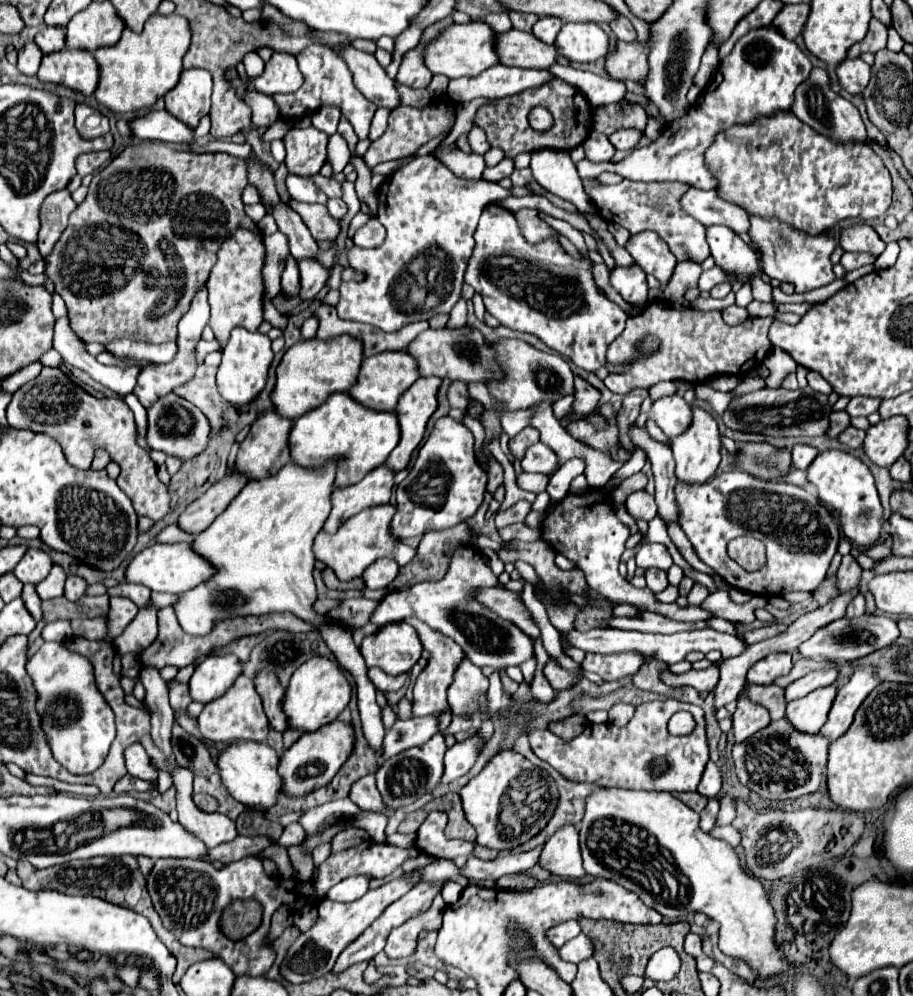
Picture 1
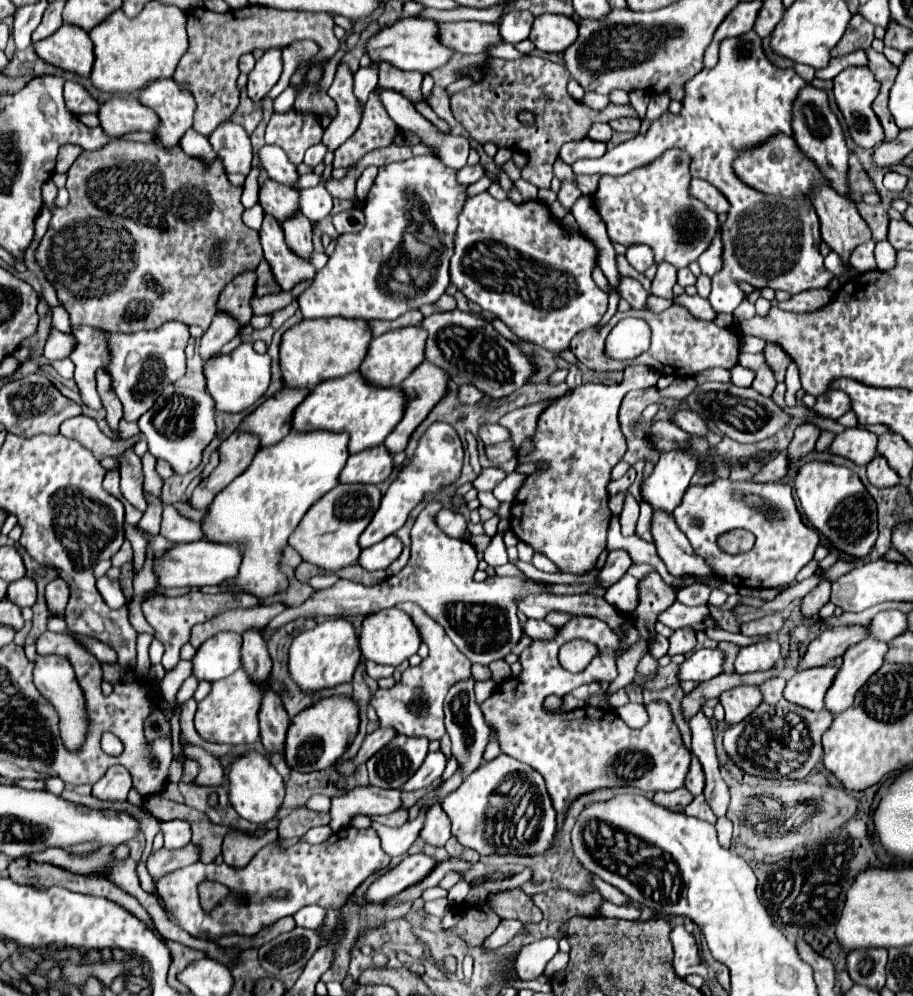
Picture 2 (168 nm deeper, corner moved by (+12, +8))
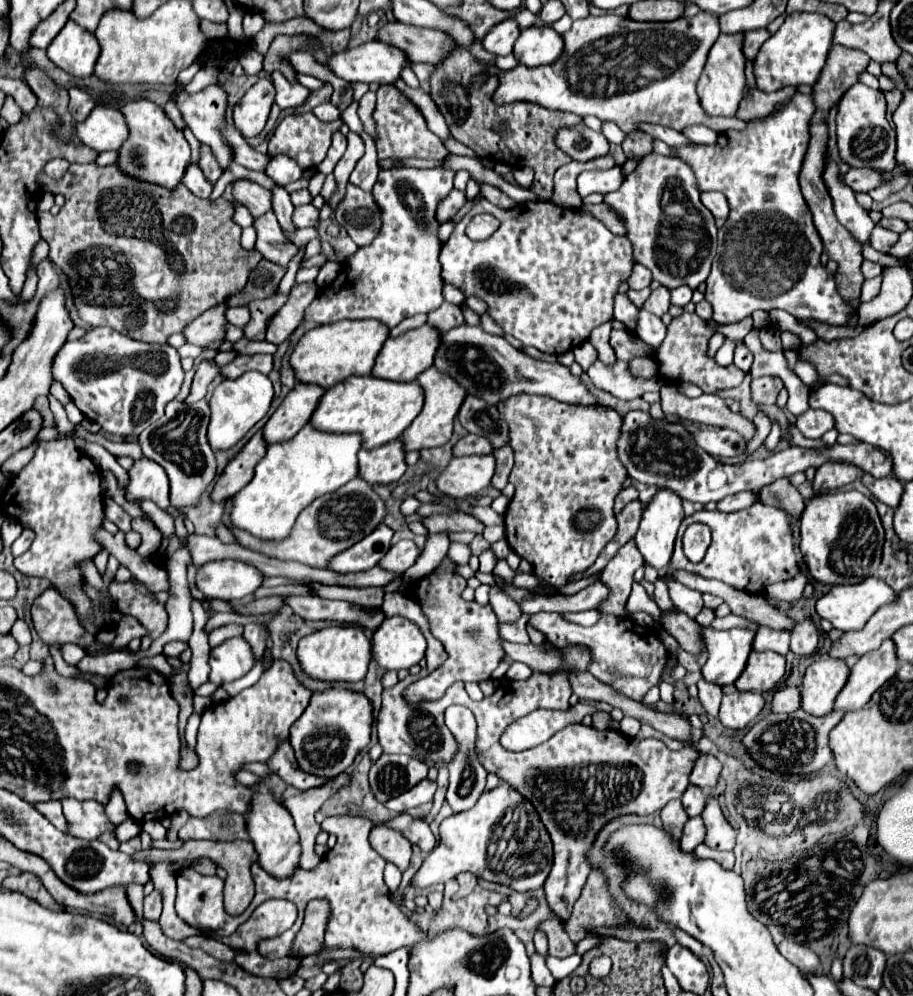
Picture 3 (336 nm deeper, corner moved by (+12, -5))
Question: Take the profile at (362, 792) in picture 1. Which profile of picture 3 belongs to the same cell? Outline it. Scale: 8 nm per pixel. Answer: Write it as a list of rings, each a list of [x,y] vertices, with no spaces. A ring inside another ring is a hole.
[[[398,814],[388,822],[384,822],[384,826],[400,832],[404,838],[408,838],[412,844],[418,844],[420,848],[434,848],[436,844],[428,824],[420,818],[412,818],[410,814]]]

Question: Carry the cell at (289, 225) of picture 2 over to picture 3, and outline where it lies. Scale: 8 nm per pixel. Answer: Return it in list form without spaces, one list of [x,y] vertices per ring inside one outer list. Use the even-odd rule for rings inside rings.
[[[276,186],[276,188],[272,190],[272,194],[274,194],[274,198],[272,198],[272,210],[274,210],[274,214],[276,214],[278,222],[280,222],[280,228],[282,228],[286,234],[296,232],[298,228],[296,228],[294,222],[292,222],[294,206],[292,206],[292,202],[290,202],[290,194],[288,194],[282,186]]]

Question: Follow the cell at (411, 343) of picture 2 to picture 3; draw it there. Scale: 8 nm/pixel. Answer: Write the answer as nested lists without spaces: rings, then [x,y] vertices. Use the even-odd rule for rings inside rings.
[[[428,324],[416,328],[416,330],[410,330],[410,332],[404,332],[396,338],[388,338],[376,358],[376,364],[372,368],[372,376],[376,378],[382,378],[382,380],[392,380],[392,382],[412,382],[418,378],[420,372],[428,370],[432,366],[432,360],[434,360],[434,352],[440,344],[440,332]]]

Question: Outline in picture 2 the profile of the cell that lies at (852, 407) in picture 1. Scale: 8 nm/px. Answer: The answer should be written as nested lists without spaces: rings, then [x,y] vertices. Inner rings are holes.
[[[830,389],[828,393],[822,393],[822,395],[816,397],[816,403],[814,403],[812,411],[818,417],[838,419],[840,415],[844,415],[846,411],[850,411],[850,397],[844,391]]]

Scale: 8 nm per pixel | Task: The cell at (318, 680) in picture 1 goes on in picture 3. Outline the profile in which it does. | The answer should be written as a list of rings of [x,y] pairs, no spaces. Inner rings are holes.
[[[330,626],[304,636],[298,644],[298,662],[306,676],[324,682],[360,682],[370,664],[370,640],[358,626]]]

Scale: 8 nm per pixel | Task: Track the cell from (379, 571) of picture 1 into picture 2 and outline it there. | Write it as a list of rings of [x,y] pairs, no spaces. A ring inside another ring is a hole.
[[[390,535],[390,537],[386,537],[384,541],[380,541],[380,543],[368,547],[368,549],[364,549],[364,551],[360,553],[360,559],[358,559],[358,561],[360,561],[360,565],[362,565],[366,571],[386,569],[386,567],[390,567],[390,563],[392,563],[394,559],[398,559],[398,555],[402,553],[402,549],[404,549],[402,541],[400,541],[396,535]]]

